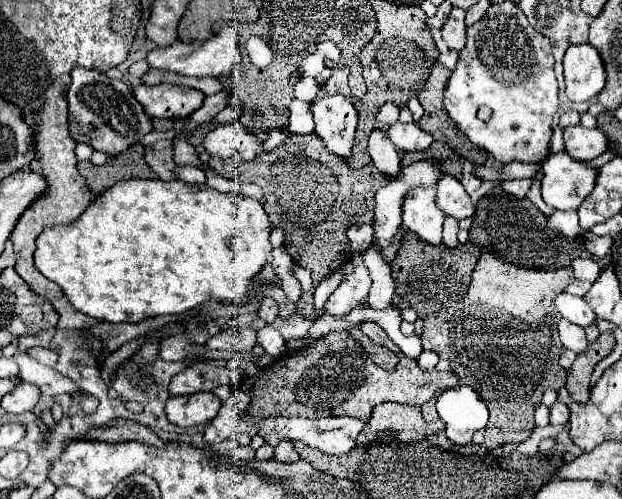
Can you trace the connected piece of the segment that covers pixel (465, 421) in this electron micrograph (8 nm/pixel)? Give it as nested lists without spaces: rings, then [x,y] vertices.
[[[453,387],[437,399],[437,413],[445,421],[445,435],[455,445],[465,445],[487,425],[487,405],[469,387]]]

